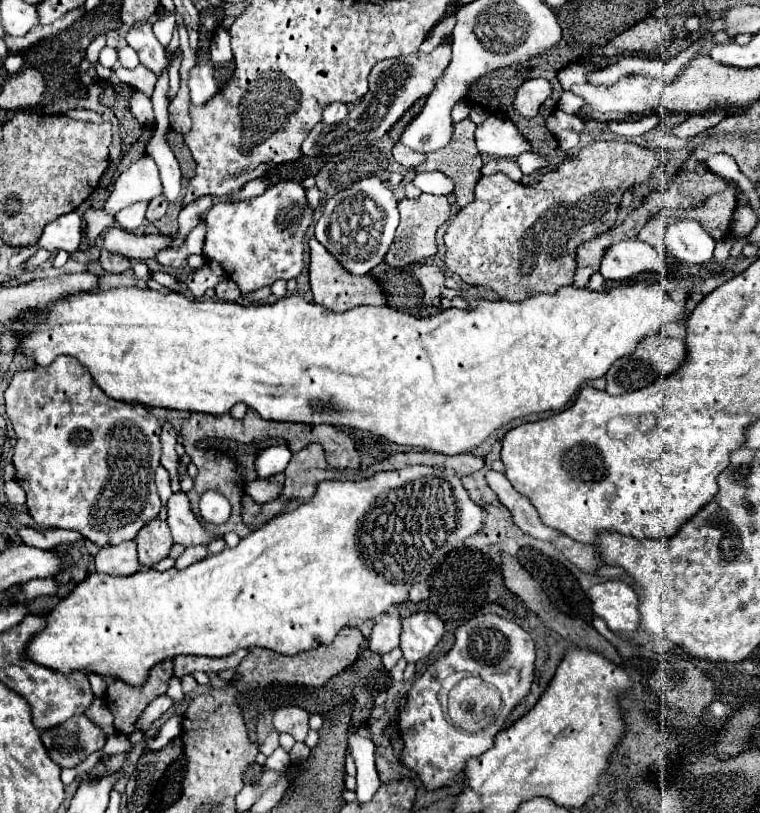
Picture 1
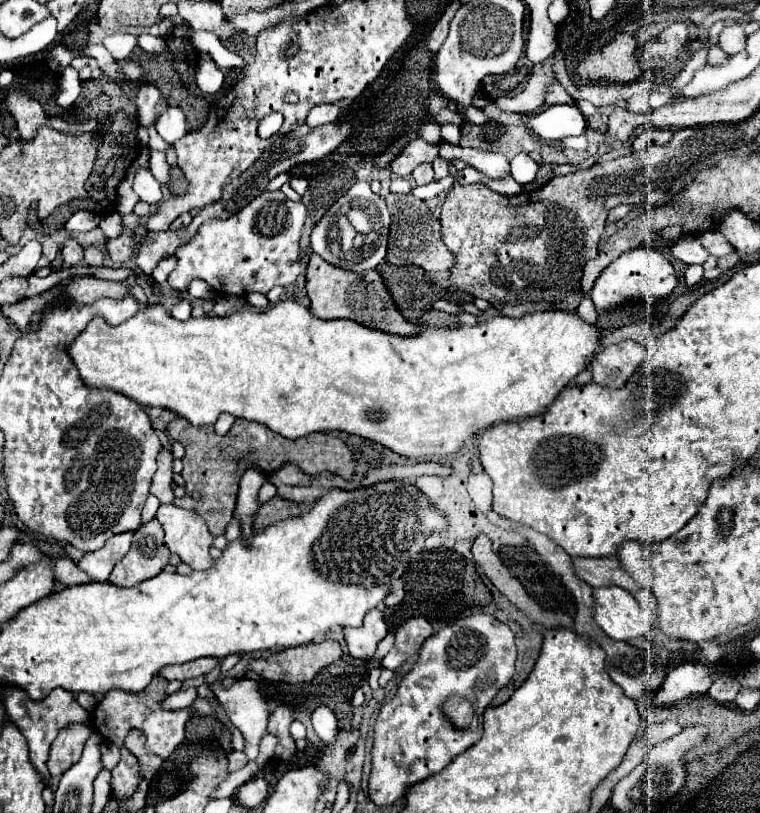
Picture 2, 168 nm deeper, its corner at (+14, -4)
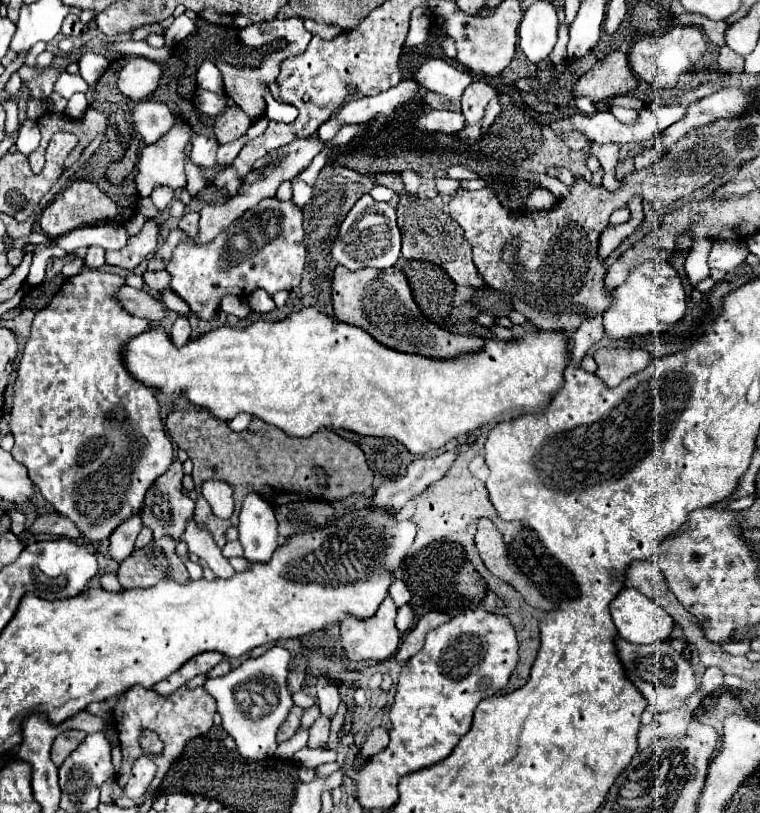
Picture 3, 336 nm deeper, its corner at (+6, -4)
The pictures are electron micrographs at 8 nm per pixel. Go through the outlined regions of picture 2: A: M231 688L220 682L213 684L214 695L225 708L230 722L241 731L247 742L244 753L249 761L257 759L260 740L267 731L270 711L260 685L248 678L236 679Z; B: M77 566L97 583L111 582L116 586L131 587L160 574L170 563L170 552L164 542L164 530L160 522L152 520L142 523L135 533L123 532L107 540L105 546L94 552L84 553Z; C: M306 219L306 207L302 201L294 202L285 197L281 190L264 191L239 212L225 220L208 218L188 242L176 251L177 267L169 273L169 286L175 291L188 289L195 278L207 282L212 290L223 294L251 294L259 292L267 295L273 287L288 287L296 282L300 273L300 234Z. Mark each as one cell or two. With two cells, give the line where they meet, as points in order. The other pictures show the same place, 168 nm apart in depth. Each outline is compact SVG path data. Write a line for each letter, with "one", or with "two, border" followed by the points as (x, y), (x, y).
A: one
B: two, border (134, 533), (129, 548), (108, 575), (108, 581)
C: one

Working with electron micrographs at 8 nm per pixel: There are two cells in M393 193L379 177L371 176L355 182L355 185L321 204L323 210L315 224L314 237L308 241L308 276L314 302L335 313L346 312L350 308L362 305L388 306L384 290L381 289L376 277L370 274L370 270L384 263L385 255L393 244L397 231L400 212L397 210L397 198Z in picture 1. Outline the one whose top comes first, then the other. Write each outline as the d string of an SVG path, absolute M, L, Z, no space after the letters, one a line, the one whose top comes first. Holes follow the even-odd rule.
M371 176L355 182L322 205L321 217L315 224L314 238L339 261L350 274L362 276L384 263L399 224L397 198L383 181Z
M314 237L308 241L308 246L310 249L308 276L314 302L335 313L346 312L350 308L362 305L388 306L384 290L381 289L376 277L370 273L362 276L350 274Z

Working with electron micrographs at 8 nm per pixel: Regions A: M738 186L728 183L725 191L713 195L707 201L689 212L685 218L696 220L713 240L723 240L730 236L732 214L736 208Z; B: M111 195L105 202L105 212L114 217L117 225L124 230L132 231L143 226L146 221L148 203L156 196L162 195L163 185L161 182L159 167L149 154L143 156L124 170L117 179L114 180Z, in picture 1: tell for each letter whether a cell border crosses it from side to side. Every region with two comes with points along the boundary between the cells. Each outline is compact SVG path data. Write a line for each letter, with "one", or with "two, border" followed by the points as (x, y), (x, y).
A: one
B: two, border (148, 202), (137, 200), (123, 207), (113, 216)

